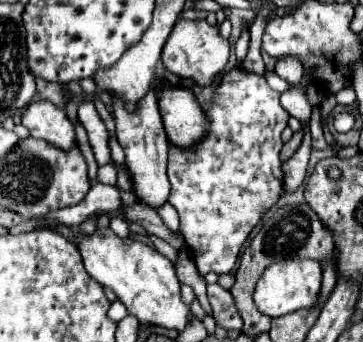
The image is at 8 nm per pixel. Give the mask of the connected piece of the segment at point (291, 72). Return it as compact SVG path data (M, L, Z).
M282 57L276 63L276 75L286 79L288 83L300 83L302 75L304 75L304 69L302 69L302 63L298 59Z

